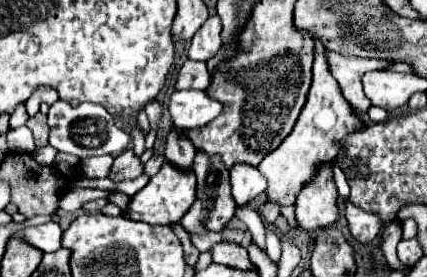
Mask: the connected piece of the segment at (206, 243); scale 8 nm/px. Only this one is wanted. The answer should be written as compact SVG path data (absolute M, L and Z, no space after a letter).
M206 233L206 235L190 235L190 239L192 239L192 243L194 243L194 247L198 247L200 251L210 251L216 243L220 243L224 241L222 239L222 235L218 235L218 233Z

